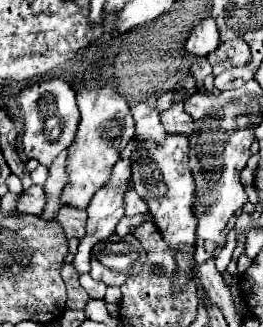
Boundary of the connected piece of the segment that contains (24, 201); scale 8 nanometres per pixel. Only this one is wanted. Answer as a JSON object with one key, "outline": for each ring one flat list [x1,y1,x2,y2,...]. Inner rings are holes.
{"outline":[[31,185,25,189,17,201,17,211,25,215,41,215,45,207,45,193,39,185]]}

